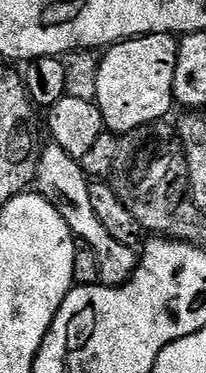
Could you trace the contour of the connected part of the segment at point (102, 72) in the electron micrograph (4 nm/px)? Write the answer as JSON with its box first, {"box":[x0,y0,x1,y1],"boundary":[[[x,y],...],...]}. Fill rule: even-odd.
{"box":[95,33,178,135],"boundary":[[[148,33],[145,37],[131,37],[129,41],[118,41],[107,46],[98,67],[98,91],[95,103],[102,111],[107,132],[123,135],[146,124],[163,122],[167,113],[174,109],[174,71],[178,41],[171,33]]]}

